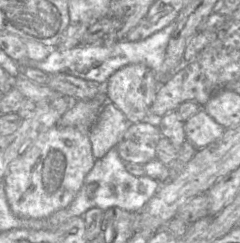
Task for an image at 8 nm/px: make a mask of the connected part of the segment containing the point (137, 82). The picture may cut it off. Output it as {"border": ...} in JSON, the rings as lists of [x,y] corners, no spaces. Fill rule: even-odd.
{"border":[[[130,64],[113,73],[105,83],[105,96],[107,102],[114,104],[126,116],[129,123],[141,122],[149,113],[149,109],[155,100],[160,84],[156,74],[143,64]]]}

